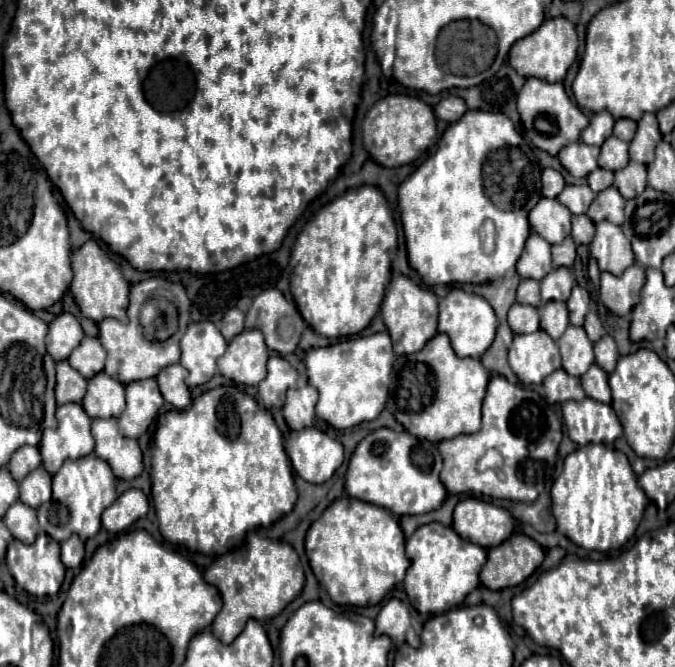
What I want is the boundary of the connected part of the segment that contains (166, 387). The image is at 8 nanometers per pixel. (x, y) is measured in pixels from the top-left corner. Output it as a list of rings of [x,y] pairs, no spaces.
[[[171,364],[157,374],[159,390],[165,402],[175,406],[177,410],[185,410],[191,406],[191,392],[185,384],[185,376],[187,376],[187,370],[183,370],[181,364]]]

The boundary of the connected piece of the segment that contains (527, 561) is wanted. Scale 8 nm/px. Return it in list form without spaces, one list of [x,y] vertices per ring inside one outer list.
[[[513,534],[507,542],[487,550],[487,564],[479,578],[489,590],[503,590],[527,580],[543,562],[545,550],[525,534]]]

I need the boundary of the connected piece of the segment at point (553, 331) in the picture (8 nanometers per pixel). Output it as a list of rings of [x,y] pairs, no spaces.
[[[547,302],[541,308],[541,330],[551,334],[551,338],[557,340],[567,326],[569,326],[569,314],[563,302]]]

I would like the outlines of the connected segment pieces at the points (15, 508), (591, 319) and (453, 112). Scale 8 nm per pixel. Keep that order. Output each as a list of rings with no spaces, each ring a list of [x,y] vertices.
[[[15,502],[3,522],[7,524],[7,528],[11,530],[11,534],[21,540],[21,542],[35,542],[37,534],[39,534],[39,522],[37,522],[37,512],[29,506],[25,506],[23,502]]]
[[[589,312],[589,314],[587,314],[583,328],[585,328],[585,332],[587,332],[587,336],[589,336],[589,340],[591,340],[591,342],[597,342],[597,340],[605,334],[605,330],[603,330],[603,326],[601,326],[601,322],[599,322],[597,314],[593,314],[593,312]]]
[[[459,96],[443,98],[443,100],[435,106],[435,116],[437,116],[439,120],[445,120],[445,122],[457,122],[465,112],[467,112],[467,106],[465,106],[465,102],[463,102]]]

